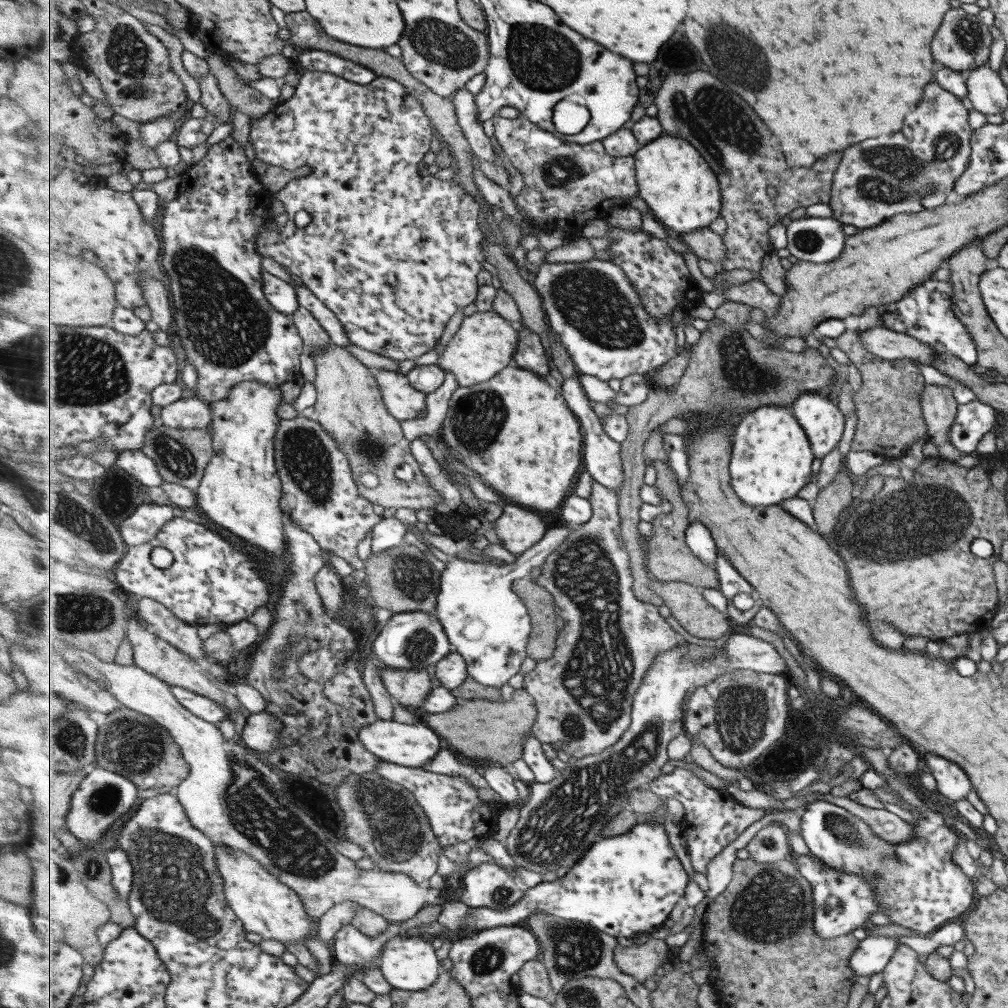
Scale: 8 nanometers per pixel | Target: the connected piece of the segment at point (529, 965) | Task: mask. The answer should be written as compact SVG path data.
M541 959L527 962L519 972L520 991L525 991L539 998L550 999L553 995L551 977L545 963Z

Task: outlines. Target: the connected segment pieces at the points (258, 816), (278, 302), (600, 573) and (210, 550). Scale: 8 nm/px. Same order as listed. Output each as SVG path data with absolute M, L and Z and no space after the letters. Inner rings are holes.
M39 638L30 640L29 643L39 646L41 650L47 648L57 650L69 665L91 680L97 681L103 689L117 696L125 707L150 716L164 727L181 746L181 752L191 766L189 777L174 792L178 795L195 828L203 831L217 846L241 850L247 852L251 858L259 860L271 874L278 876L279 880L298 892L313 921L321 922L321 917L327 914L327 911L345 900L357 901L362 906L387 917L389 921L401 922L415 916L427 904L443 906L447 902L445 889L433 888L427 882L419 883L409 876L409 873L363 869L359 867L357 861L341 854L336 845L333 846L333 842L329 840L327 832L321 826L317 826L317 822L307 812L299 810L293 802L287 800L287 776L283 776L283 771L279 772L279 768L273 770L273 766L261 758L259 751L247 746L238 738L227 740L223 732L219 730L218 724L195 716L191 709L187 709L177 699L177 695L171 690L172 686L167 682L134 664L123 666L123 664L101 662L97 656L80 650L70 641Z
M263 271L263 291L269 302L286 315L293 316L299 310L299 297L295 286L265 271Z
M595 480L595 482L593 482L593 492L589 500L594 510L592 520L574 530L574 532L560 544L547 560L545 560L544 565L541 567L541 573L537 577L537 583L547 588L547 591L554 597L557 615L565 621L565 624L562 630L558 632L558 644L553 658L537 662L537 666L524 676L523 681L523 686L531 693L531 696L534 697L535 702L538 704L538 720L534 724L532 734L543 743L566 742L572 747L573 752L571 756L576 759L601 753L601 751L613 747L622 739L627 729L631 727L631 721L633 721L634 696L637 694L639 688L643 686L645 676L648 675L648 672L650 672L652 665L658 660L658 657L666 654L665 652L671 652L681 640L679 634L673 630L673 626L667 622L666 618L663 618L663 616L659 614L659 608L656 605L637 600L635 594L633 594L633 580L635 580L635 578L633 578L631 569L630 554L627 553L626 543L623 541L622 536L620 495L617 496L617 494L613 492L613 489L607 488L603 486L601 482Z
M177 514L154 540L128 546L127 555L118 563L111 577L122 593L151 598L192 625L228 627L247 620L269 602L267 582L257 574L253 568L255 564L243 552L235 550L227 540L211 531L211 527ZM157 547L169 550L174 556L172 565L165 570L151 564L151 550Z

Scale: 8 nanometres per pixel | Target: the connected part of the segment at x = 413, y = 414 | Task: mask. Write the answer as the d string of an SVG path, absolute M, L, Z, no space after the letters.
M383 369L375 374L387 409L400 421L419 418L427 410L428 394L415 388L407 375Z

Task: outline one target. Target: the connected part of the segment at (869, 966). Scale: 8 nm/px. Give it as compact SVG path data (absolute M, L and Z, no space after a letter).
M867 934L854 952L851 952L849 959L851 969L855 969L859 976L871 976L881 972L897 946L899 946L897 937Z

